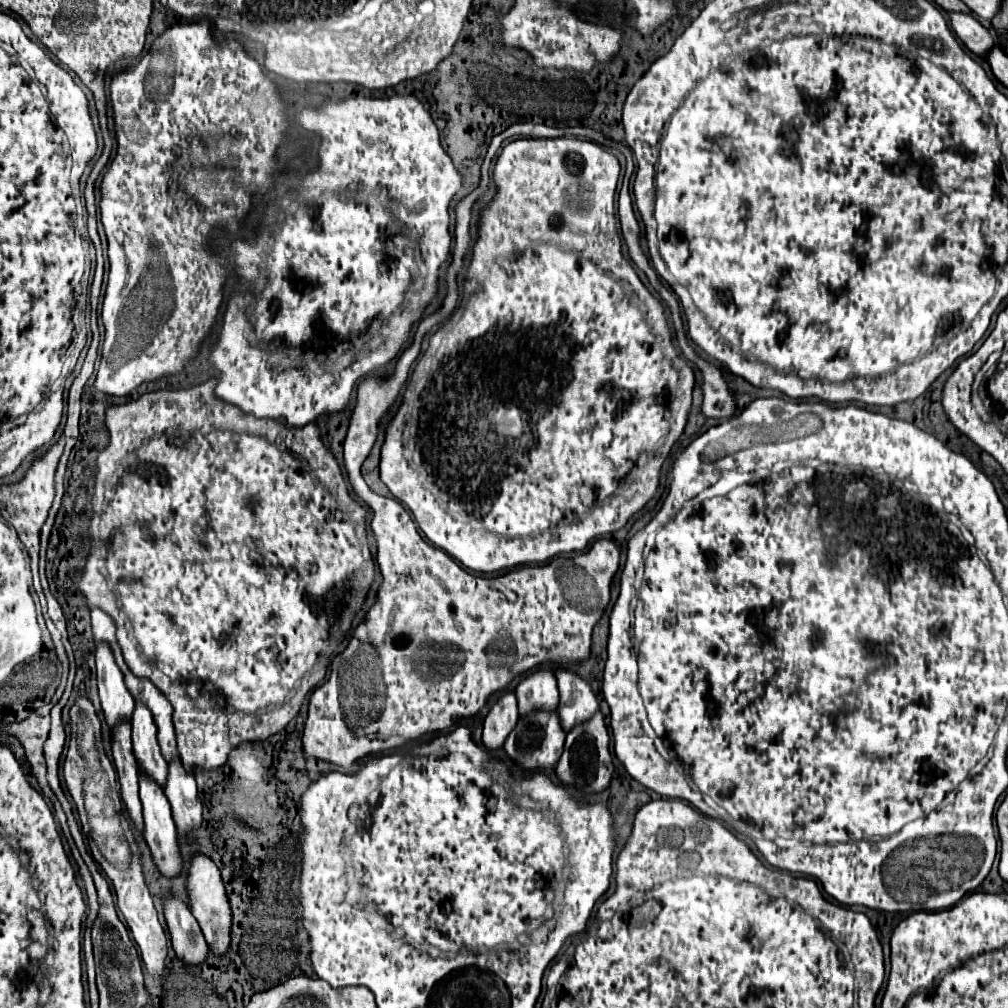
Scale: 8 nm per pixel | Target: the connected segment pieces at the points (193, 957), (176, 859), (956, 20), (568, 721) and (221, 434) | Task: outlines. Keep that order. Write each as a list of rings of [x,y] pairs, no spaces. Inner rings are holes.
[[[166,899],[164,917],[168,923],[172,949],[176,957],[186,965],[202,965],[208,957],[208,945],[200,931],[198,921],[190,913],[190,909],[178,899]]]
[[[140,775],[140,799],[142,799],[142,807],[144,807],[144,839],[152,851],[154,865],[158,867],[158,871],[164,877],[168,877],[168,879],[178,877],[182,873],[184,861],[182,861],[180,847],[178,847],[176,825],[174,825],[174,819],[170,815],[170,803],[168,803],[166,795],[162,793],[162,789],[156,787],[146,775]]]
[[[950,13],[952,29],[958,39],[978,57],[986,57],[988,51],[994,47],[994,39],[988,29],[984,29],[974,17],[962,13]]]
[[[558,671],[558,691],[560,691],[560,703],[558,703],[558,719],[564,731],[570,731],[572,727],[590,721],[590,717],[598,711],[598,701],[592,691],[592,687],[578,677],[572,671]]]
[[[211,378],[189,389],[152,391],[140,395],[136,401],[110,405],[106,409],[106,429],[110,433],[110,443],[96,457],[92,495],[94,515],[88,527],[92,549],[88,551],[84,565],[78,567],[76,575],[72,577],[76,589],[86,599],[86,607],[100,607],[116,621],[116,639],[118,645],[122,645],[124,661],[128,663],[130,671],[136,677],[152,677],[150,681],[172,703],[172,721],[178,737],[178,751],[186,771],[214,771],[228,761],[232,749],[246,741],[254,743],[268,739],[270,735],[282,731],[298,715],[306,695],[324,679],[332,653],[336,653],[344,635],[352,629],[352,619],[364,607],[366,593],[376,579],[376,563],[368,545],[368,507],[350,497],[348,481],[338,469],[334,455],[320,441],[317,423],[287,429],[283,418],[259,419],[244,414],[237,406],[216,397],[216,384],[217,379]],[[274,426],[284,426],[288,433],[293,433],[289,437],[292,438],[289,446],[280,434],[274,437]],[[282,705],[286,705],[286,713],[276,713],[276,707]],[[232,713],[236,713],[236,719],[228,719]]]

